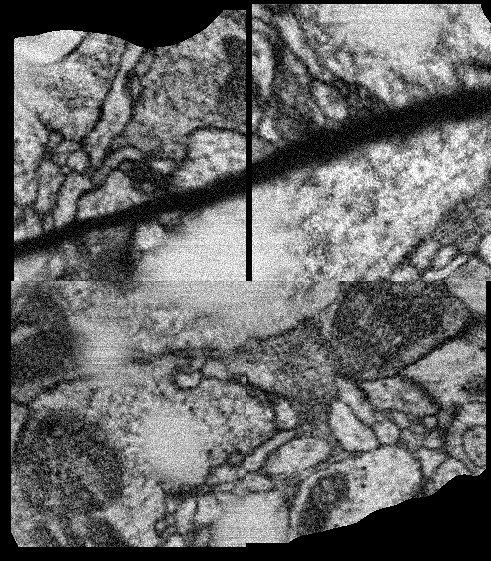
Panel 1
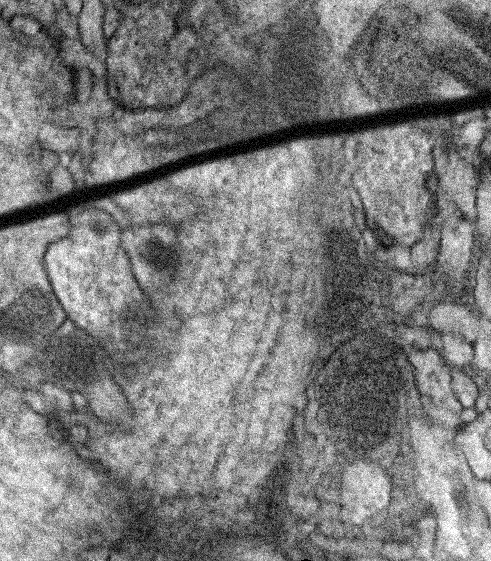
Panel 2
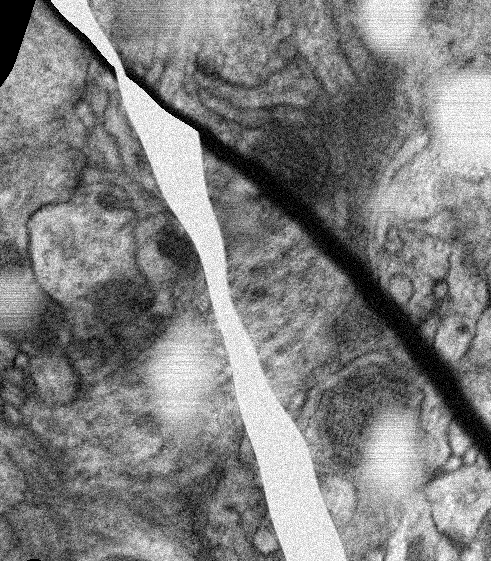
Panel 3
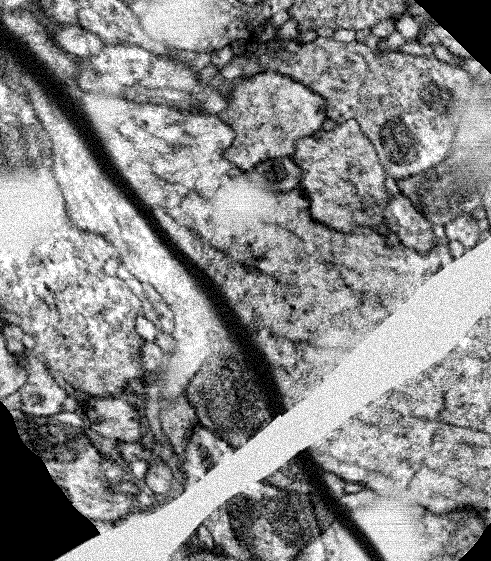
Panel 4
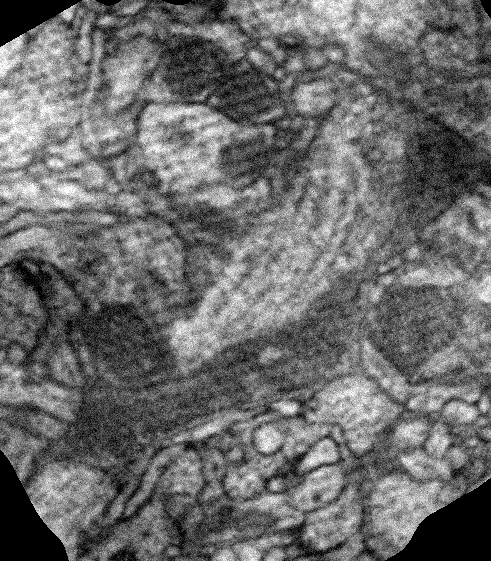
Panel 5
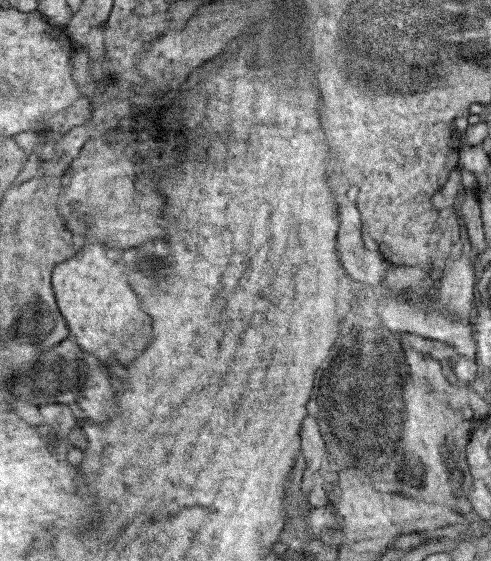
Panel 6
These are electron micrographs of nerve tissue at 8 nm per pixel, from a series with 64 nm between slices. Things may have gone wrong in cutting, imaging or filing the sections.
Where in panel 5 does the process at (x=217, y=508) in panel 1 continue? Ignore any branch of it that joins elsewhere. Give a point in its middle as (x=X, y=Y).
(x=248, y=556)

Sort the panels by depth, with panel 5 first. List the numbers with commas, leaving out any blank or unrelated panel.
5, 3, 2, 1, 6, 4

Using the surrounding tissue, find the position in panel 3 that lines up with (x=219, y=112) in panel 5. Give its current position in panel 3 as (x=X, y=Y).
(x=48, y=292)

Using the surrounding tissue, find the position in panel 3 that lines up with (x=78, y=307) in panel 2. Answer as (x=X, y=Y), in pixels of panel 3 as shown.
(x=50, y=273)

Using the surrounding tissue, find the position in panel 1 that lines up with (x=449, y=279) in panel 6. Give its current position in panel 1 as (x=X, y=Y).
(x=300, y=445)

